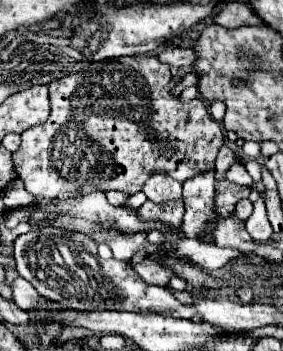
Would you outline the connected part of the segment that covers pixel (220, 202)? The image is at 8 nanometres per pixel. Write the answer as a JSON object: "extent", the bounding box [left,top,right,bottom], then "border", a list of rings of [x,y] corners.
{"extent":[215,180,251,218],"border":[[[229,180],[215,182],[215,212],[219,218],[229,218],[235,212],[235,204],[243,198],[249,198],[251,188],[237,186]]]}

